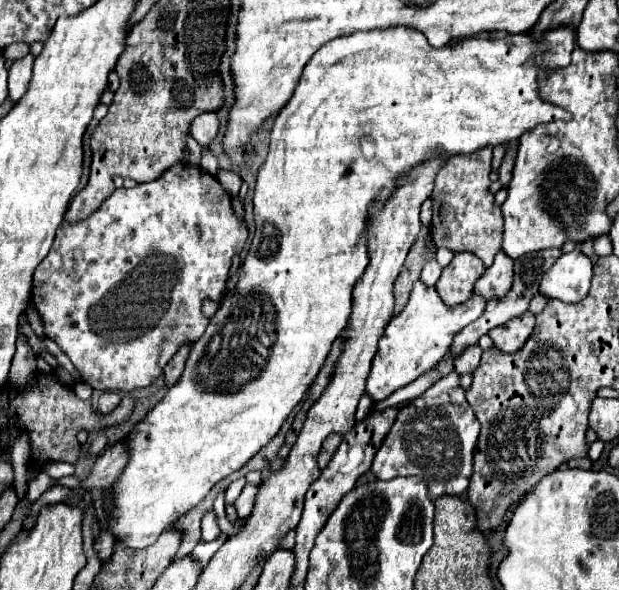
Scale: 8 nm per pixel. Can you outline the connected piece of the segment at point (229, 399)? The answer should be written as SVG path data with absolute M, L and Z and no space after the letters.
M388 28L388 30L370 30L370 32L356 32L350 36L336 38L334 42L328 42L324 48L320 48L314 58L304 68L304 74L296 86L294 96L282 108L282 112L276 116L272 134L270 134L270 152L266 162L262 164L258 172L258 184L254 190L254 222L256 232L248 250L248 256L244 258L240 266L240 278L234 290L230 290L218 312L210 318L210 324L200 340L192 346L192 352L186 360L186 368L182 372L182 378L166 392L166 396L146 414L142 422L136 424L136 428L128 434L128 450L130 450L130 462L118 482L112 486L114 494L114 518L116 524L112 524L116 538L122 538L130 548L146 548L156 542L156 538L172 526L182 514L186 514L192 506L196 506L204 496L210 492L214 484L230 476L232 472L240 470L262 446L266 446L280 430L284 420L290 416L290 412L302 402L308 386L320 372L332 342L336 340L338 332L342 330L342 324L346 324L346 316L350 316L350 288L354 286L354 280L362 274L362 268L366 268L366 236L362 236L362 228L366 228L366 204L374 200L374 196L388 196L394 180L406 172L412 164L420 164L426 158L432 156L452 156L452 154L472 154L478 148L484 146L498 146L508 144L512 140L518 140L522 132L534 128L536 124L554 122L554 120L570 120L570 112L544 102L536 92L536 74L538 68L556 68L570 64L570 56L574 50L574 32L570 28L558 28L544 36L544 42L536 42L526 34L518 36L506 36L500 40L480 40L480 38L464 38L452 44L446 44L442 48L428 46L422 32L414 32L412 28Z

